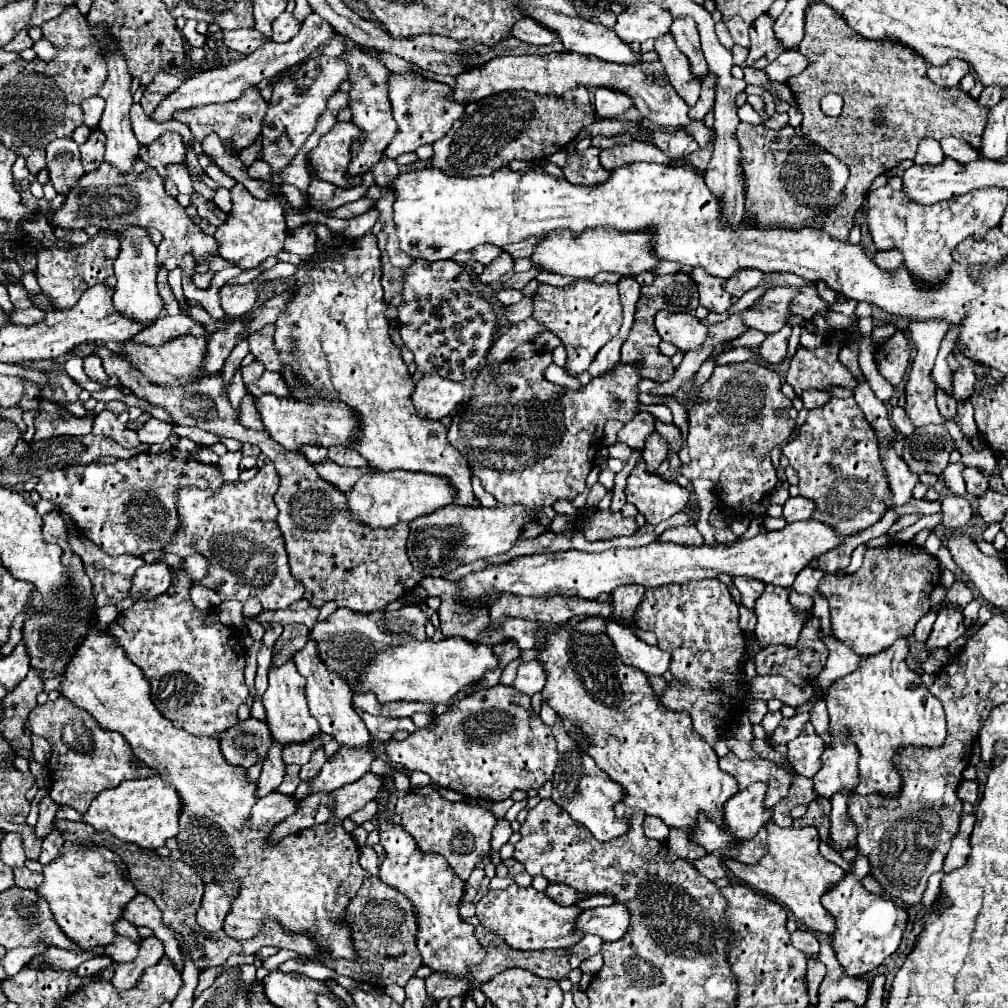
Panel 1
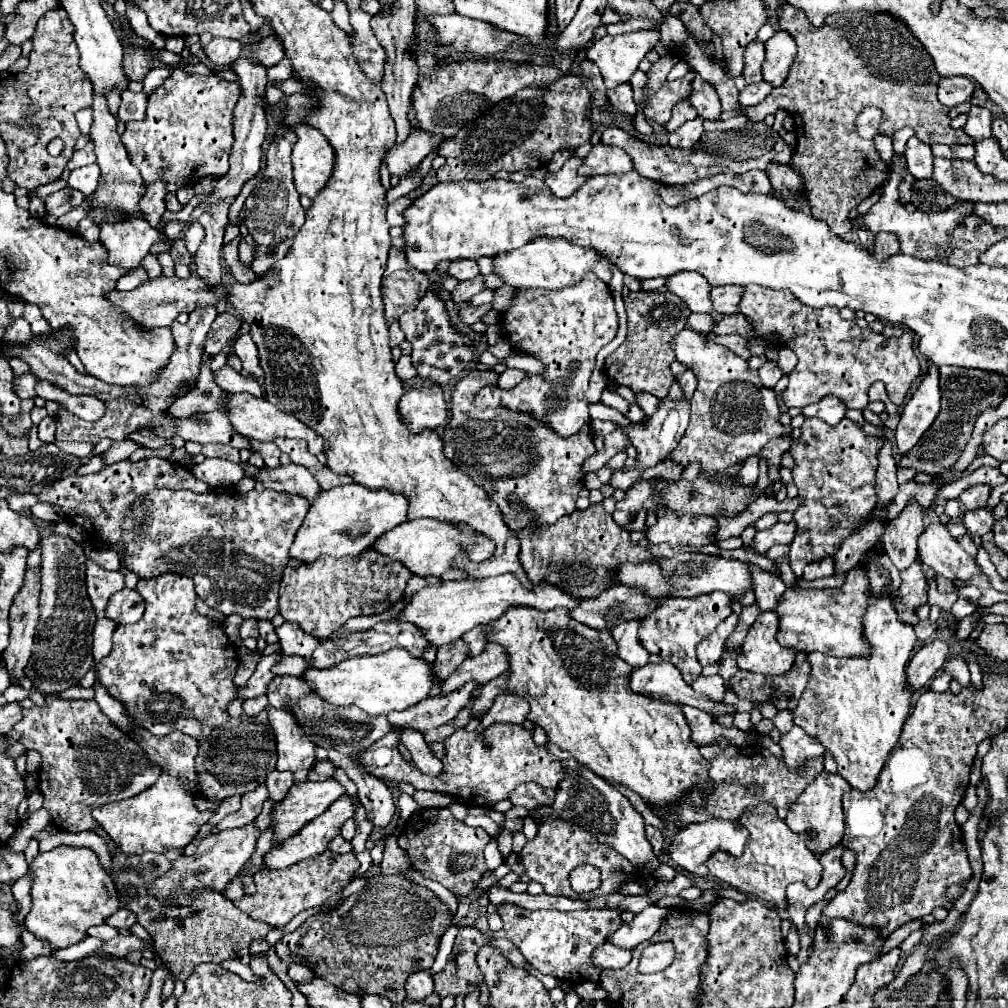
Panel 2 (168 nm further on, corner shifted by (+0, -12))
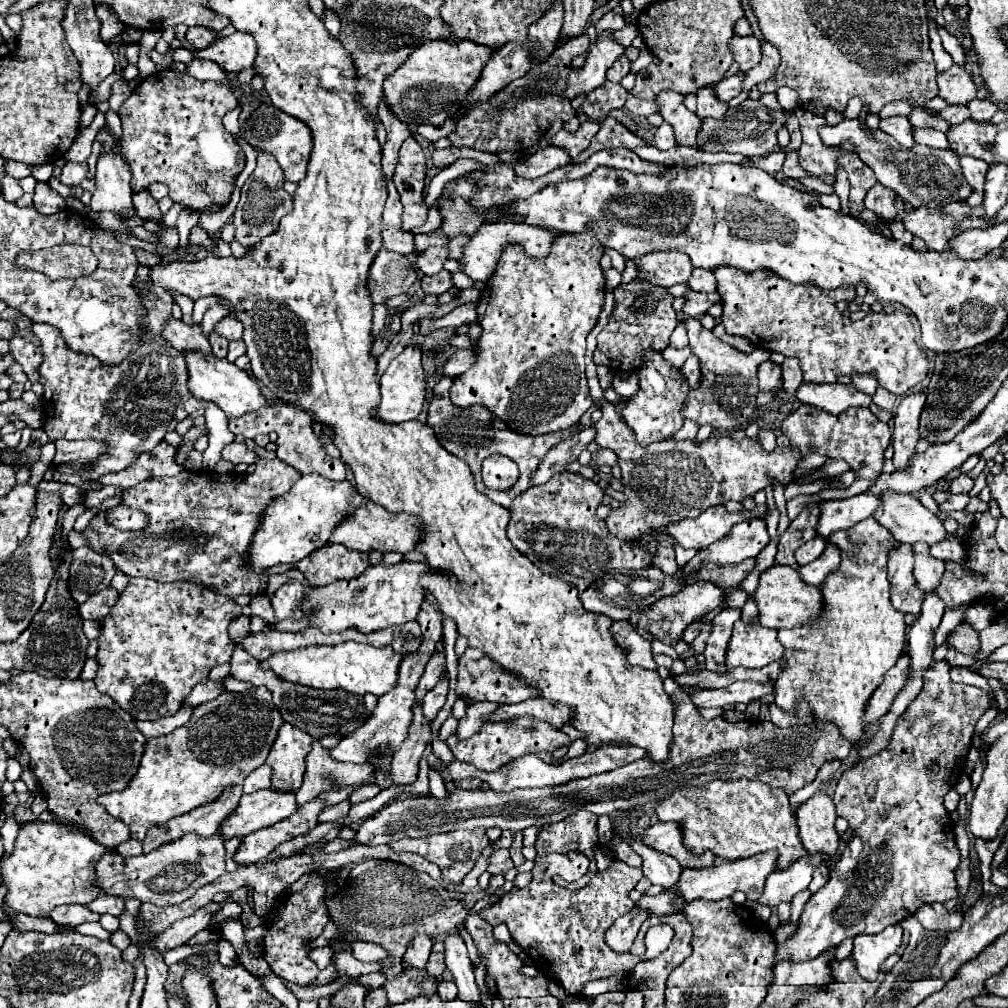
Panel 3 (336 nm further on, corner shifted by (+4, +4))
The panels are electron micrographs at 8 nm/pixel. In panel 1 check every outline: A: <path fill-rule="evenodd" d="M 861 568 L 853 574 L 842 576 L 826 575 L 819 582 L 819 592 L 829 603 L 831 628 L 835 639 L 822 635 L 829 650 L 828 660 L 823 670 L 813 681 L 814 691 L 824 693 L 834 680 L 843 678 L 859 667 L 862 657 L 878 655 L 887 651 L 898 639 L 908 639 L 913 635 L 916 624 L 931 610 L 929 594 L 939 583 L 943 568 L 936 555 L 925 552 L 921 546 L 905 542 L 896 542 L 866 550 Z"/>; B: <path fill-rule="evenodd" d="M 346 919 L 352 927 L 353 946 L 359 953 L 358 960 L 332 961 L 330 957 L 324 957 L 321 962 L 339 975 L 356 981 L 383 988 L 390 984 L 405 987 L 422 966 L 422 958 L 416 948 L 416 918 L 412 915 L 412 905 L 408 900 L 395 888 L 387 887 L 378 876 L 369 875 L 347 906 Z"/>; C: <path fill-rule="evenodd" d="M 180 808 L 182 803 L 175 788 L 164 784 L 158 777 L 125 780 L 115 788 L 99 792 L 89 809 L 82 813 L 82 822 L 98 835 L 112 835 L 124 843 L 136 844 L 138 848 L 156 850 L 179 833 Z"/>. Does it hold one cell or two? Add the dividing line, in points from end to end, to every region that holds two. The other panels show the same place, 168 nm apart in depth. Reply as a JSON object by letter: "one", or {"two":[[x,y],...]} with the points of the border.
{"A":{"two":[[835,639],[838,639],[862,656]]},"B":"one","C":"one"}

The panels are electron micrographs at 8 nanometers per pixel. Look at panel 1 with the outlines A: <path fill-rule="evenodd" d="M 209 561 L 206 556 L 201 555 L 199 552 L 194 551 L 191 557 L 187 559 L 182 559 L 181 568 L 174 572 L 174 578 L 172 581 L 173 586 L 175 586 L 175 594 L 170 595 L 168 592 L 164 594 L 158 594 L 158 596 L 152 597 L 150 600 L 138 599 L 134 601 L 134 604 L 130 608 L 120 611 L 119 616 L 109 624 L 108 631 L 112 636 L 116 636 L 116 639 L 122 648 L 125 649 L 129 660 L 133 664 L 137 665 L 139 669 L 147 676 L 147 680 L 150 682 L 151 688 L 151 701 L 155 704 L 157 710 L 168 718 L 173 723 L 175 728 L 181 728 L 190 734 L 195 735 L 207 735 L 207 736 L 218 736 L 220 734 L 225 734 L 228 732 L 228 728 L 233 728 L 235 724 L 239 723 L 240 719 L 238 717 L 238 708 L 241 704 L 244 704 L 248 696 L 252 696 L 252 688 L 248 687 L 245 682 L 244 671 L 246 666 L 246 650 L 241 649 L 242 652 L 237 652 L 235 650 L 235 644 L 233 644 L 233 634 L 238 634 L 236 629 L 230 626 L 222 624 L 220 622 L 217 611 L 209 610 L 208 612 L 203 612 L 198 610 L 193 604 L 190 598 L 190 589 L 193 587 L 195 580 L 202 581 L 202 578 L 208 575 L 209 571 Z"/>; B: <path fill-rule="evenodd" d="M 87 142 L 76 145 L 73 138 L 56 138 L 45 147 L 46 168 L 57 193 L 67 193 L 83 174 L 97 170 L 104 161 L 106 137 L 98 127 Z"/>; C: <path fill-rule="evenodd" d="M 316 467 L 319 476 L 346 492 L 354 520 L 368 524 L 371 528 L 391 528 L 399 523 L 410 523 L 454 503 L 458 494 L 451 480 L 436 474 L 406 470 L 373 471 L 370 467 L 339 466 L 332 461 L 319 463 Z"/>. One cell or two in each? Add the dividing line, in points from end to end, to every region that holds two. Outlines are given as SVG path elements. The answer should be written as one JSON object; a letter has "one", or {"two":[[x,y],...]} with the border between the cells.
{"A":"one","B":{"two":[[79,146],[80,160],[85,173]]},"C":{"two":[[373,471],[366,473],[346,493]]}}

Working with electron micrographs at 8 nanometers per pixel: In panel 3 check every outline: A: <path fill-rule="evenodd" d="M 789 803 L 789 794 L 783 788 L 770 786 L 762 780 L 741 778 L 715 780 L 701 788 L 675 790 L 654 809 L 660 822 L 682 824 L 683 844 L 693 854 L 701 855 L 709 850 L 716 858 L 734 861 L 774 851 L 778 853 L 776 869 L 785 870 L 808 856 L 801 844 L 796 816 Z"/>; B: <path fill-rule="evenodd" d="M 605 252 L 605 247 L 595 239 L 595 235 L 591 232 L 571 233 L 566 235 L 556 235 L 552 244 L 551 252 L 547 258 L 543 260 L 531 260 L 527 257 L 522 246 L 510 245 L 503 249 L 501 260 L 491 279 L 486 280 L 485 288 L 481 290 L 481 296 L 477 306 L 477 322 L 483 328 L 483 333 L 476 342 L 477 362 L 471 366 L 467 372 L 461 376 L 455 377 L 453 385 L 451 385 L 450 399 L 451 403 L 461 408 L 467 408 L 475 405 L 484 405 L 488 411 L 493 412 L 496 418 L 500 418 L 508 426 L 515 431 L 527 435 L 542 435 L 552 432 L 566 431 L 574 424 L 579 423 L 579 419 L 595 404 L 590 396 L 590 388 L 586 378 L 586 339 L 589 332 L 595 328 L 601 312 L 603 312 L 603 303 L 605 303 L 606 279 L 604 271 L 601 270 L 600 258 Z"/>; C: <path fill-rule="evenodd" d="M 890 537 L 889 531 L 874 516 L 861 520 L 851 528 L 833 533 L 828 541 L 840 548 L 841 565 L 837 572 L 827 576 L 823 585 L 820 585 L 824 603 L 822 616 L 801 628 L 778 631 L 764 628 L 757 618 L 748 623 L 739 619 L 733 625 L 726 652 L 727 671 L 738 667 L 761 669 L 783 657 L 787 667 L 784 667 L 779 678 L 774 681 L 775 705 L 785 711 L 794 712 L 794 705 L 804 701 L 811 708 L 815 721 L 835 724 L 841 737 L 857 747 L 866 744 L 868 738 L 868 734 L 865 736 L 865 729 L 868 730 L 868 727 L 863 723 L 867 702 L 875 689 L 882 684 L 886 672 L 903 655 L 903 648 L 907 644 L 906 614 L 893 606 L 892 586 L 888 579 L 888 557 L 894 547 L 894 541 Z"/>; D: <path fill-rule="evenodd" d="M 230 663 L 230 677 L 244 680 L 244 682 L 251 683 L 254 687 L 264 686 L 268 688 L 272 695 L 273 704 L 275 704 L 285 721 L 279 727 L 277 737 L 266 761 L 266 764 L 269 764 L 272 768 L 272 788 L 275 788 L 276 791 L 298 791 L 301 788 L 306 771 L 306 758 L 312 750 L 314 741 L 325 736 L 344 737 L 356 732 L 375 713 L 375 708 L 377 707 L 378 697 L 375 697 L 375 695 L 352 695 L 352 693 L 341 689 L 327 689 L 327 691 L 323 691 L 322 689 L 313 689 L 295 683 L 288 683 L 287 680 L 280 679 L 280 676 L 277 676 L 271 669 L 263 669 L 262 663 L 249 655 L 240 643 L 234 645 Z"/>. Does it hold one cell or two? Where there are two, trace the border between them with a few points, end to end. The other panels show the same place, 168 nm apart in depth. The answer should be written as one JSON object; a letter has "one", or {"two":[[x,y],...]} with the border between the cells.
{"A":"one","B":"one","C":{"two":[[778,631],[777,639],[783,647],[782,656]]},"D":{"two":[[285,722],[303,729],[314,740]]}}

